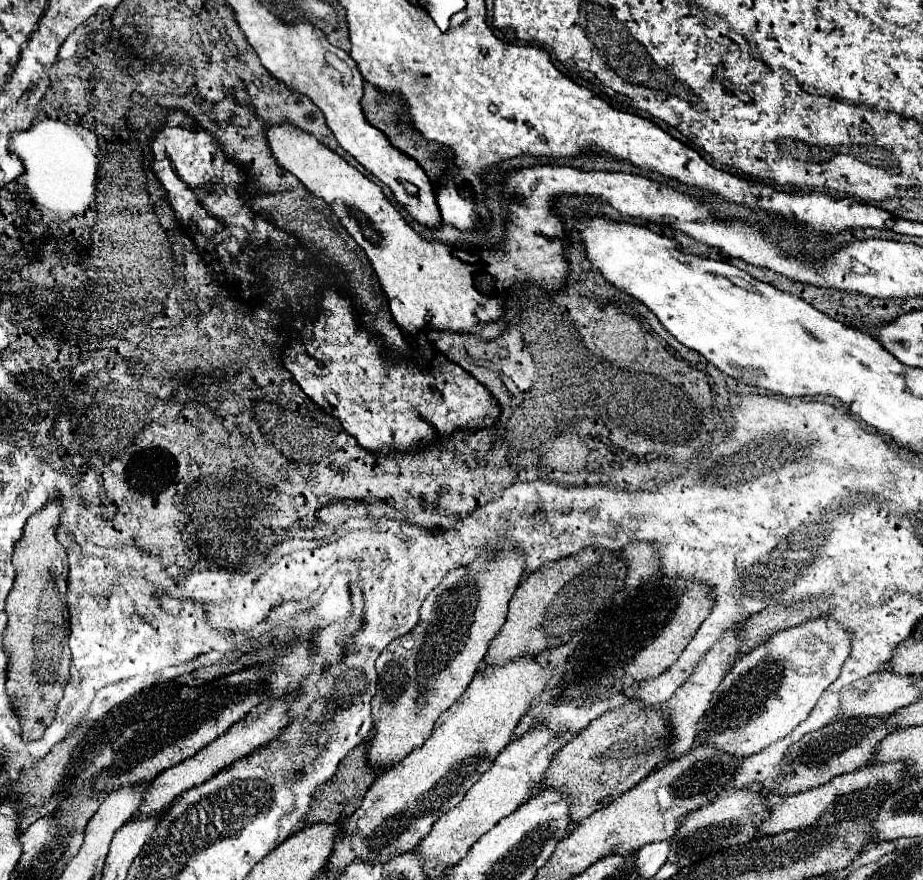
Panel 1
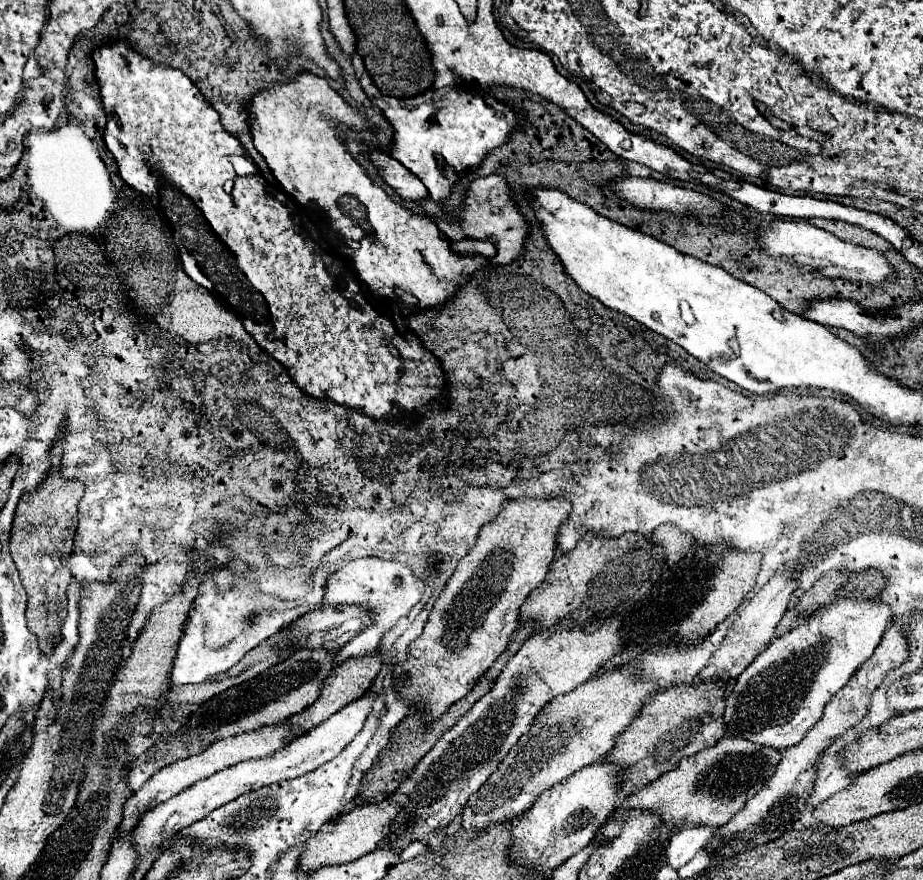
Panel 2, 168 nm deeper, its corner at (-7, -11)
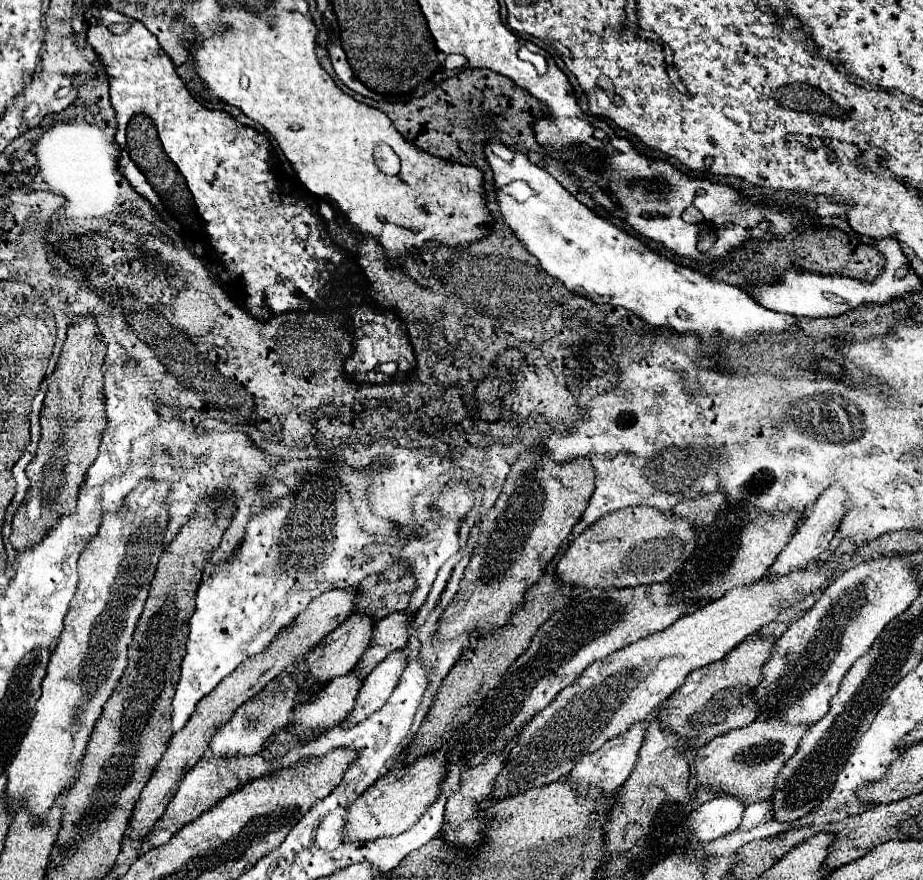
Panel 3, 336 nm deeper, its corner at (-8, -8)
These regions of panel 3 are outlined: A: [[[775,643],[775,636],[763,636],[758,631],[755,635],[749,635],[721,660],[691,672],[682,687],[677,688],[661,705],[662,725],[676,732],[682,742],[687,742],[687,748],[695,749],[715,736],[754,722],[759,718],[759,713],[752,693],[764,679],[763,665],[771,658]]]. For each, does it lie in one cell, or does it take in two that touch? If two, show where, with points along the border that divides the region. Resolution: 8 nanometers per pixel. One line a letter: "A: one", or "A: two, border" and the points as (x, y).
A: one

